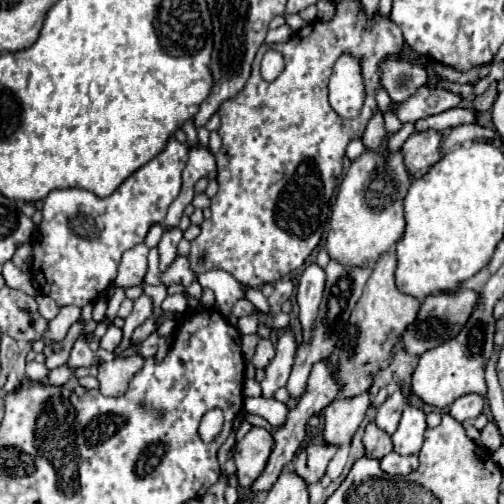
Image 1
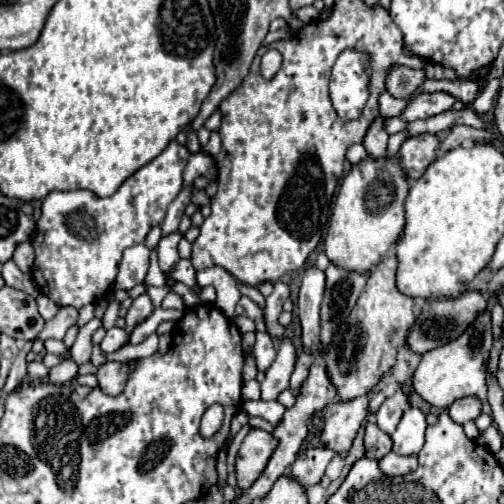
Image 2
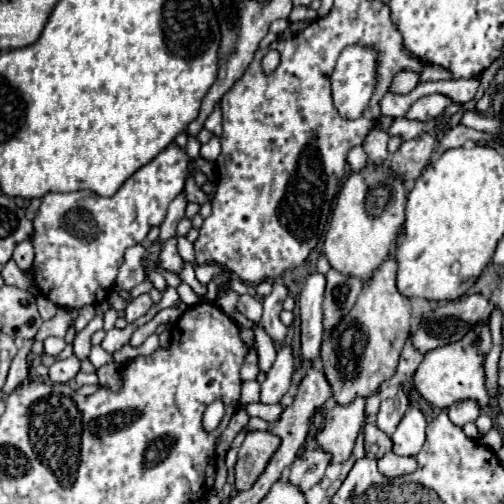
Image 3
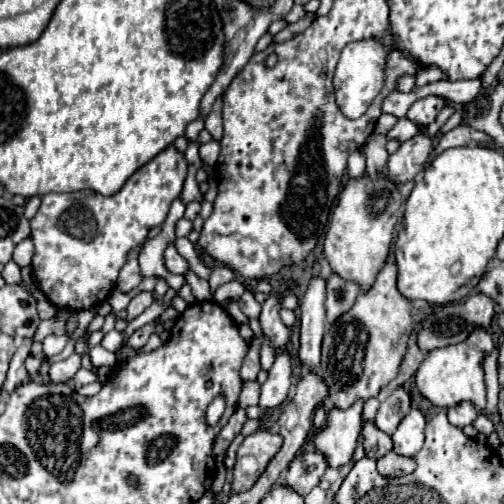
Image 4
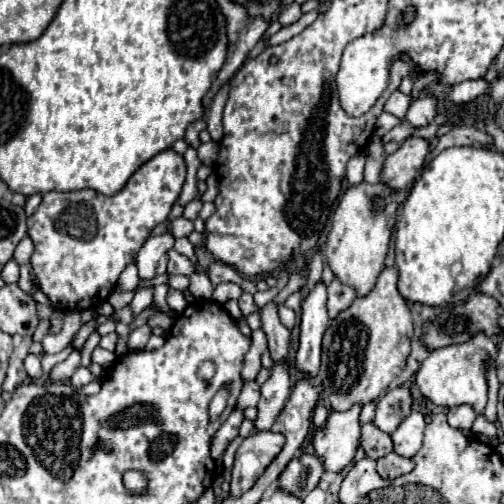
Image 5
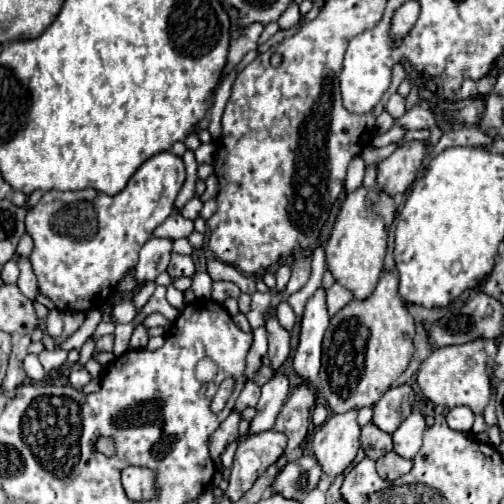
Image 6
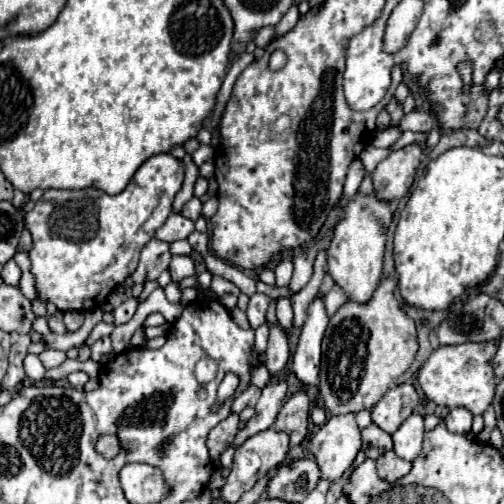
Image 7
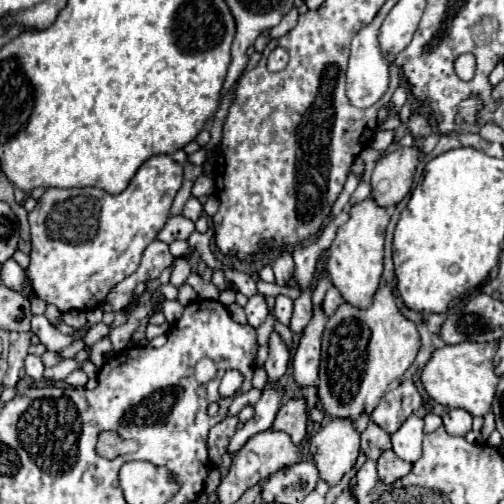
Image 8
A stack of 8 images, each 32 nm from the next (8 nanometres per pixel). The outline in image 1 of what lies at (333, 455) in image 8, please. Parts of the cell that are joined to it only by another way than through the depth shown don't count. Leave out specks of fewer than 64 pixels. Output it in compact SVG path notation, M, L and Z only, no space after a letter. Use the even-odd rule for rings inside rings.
M362 392L354 398L336 398L324 408L324 440L334 446L342 446L352 440L354 432L364 420L370 406L370 394Z

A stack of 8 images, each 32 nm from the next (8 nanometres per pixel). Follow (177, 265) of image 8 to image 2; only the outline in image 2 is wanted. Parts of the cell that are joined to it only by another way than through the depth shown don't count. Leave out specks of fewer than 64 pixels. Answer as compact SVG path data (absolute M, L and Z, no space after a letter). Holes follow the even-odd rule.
M176 230L176 232L172 232L172 234L166 234L166 236L162 236L162 240L160 240L160 244L158 244L158 260L160 260L160 268L162 268L162 272L168 272L168 270L172 270L172 266L178 262L178 252L176 252L176 246L178 246L178 242L180 242L180 238L182 238L182 234Z

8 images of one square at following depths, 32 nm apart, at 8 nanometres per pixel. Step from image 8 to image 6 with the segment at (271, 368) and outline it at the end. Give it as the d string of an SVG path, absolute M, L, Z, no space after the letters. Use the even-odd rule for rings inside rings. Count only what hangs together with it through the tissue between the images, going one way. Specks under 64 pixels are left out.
M266 310L264 314L264 328L268 330L268 358L270 358L270 368L278 370L290 352L290 332L278 322L276 314Z

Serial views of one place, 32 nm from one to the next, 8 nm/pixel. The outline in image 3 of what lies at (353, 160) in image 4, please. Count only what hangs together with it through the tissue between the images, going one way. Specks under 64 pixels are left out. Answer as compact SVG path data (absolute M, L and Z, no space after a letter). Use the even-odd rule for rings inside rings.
M354 146L348 152L348 164L350 164L350 168L362 168L366 164L366 160L368 160L368 156L366 156L362 146Z

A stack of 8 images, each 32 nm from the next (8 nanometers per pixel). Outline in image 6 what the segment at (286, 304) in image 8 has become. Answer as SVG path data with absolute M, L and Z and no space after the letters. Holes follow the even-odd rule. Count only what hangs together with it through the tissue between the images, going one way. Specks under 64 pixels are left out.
M282 302L282 304L276 308L276 314L278 314L278 320L280 320L280 324L282 324L284 328L288 328L288 330L294 328L296 316L294 316L294 310L292 310L286 302Z

